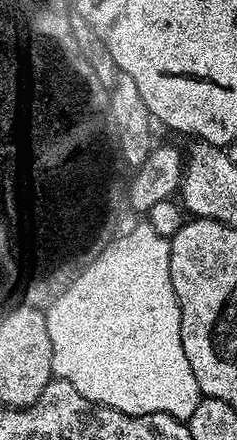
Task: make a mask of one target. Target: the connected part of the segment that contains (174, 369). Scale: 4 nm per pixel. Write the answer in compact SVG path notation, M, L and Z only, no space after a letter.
M141 221L138 227L131 228L126 235L118 234L113 242L103 249L103 253L99 253L99 257L95 257L95 261L91 261L91 265L85 267L75 282L54 303L49 304L45 311L45 320L47 321L47 333L51 333L54 376L71 381L71 385L75 385L75 389L79 389L79 393L83 393L83 397L104 407L114 407L116 411L122 411L128 415L167 413L171 417L187 421L191 417L191 413L195 413L195 405L199 405L203 396L195 381L195 373L191 373L191 365L187 365L187 353L183 353L179 301L175 297L175 289L171 285L169 239L157 233L148 222Z

